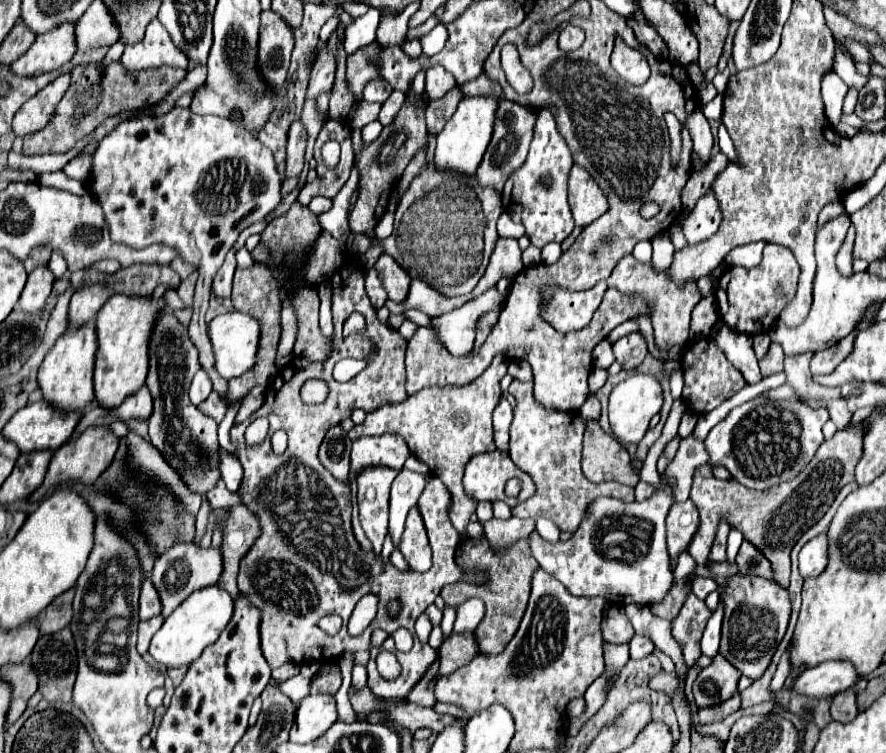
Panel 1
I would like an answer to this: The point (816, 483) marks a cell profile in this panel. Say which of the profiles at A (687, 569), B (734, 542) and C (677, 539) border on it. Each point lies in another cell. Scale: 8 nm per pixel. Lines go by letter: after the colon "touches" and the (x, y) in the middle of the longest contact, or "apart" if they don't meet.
A: touches (692, 557)
B: touches (739, 531)
C: touches (698, 521)

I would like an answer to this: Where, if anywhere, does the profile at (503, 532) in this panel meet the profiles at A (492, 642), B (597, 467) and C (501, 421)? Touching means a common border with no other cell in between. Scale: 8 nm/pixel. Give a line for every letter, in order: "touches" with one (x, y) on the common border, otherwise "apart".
A: touches (505, 546)
B: apart
C: apart

